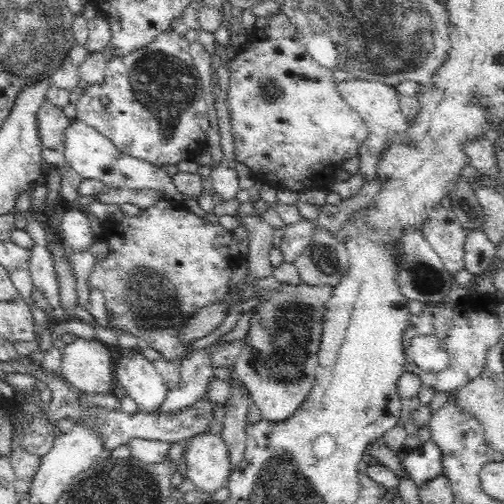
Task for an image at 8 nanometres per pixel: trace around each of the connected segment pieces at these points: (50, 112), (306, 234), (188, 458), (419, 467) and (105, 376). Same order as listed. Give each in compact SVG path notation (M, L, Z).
M46 98L40 105L37 117L43 144L49 149L62 147L66 128L71 122L62 107L54 103L54 100Z
M301 220L281 230L278 234L277 251L282 253L283 265L294 264L298 255L310 244L311 232L316 226L316 221Z
M214 434L192 435L184 445L186 475L197 489L214 493L227 483L231 473L224 440Z
M430 441L403 455L401 464L405 477L415 484L417 490L443 475L440 450Z
M78 338L60 351L60 371L69 384L88 394L109 393L114 366L106 345Z

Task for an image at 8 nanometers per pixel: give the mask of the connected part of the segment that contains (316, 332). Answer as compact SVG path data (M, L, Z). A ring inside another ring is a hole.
M302 282L300 285L284 285L281 291L266 293L258 296L262 300L255 309L251 320L251 327L247 334L247 345L241 355L230 366L232 373L240 378L247 394L259 408L261 418L265 418L271 425L285 425L290 417L305 404L317 381L319 358L317 352L321 344L320 318L327 311L326 303L332 298L334 286L329 284L310 285Z

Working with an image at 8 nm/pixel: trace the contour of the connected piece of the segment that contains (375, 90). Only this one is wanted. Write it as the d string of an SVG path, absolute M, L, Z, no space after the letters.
M351 78L347 83L338 84L338 91L354 110L357 110L369 126L370 134L365 143L360 145L357 156L359 157L359 173L364 180L378 178L381 160L389 153L392 145L406 149L417 149L417 139L409 134L411 124L403 115L400 103L400 92L397 87L392 87L380 82L357 80Z

